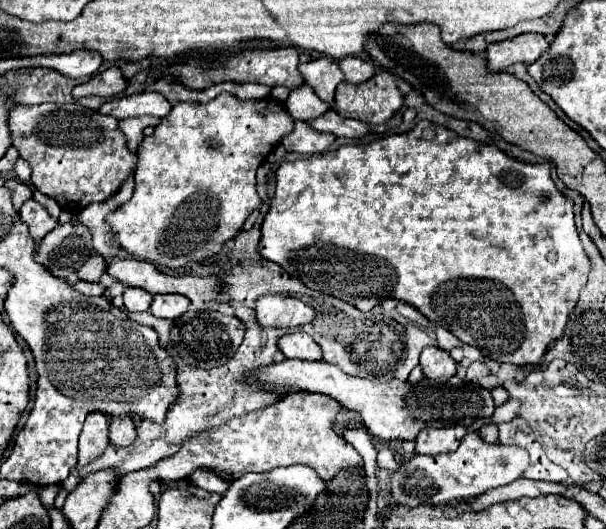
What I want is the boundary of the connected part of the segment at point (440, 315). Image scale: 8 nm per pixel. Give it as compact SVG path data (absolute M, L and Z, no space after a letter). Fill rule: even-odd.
M420 120L416 128L404 134L378 138L368 144L356 144L356 146L346 144L340 146L338 152L336 150L324 152L306 160L282 162L274 174L274 198L270 202L270 210L260 228L262 238L258 244L258 252L270 262L280 264L290 276L296 278L328 276L328 280L304 280L304 284L312 290L346 300L348 304L354 304L360 310L370 310L372 306L380 304L386 298L396 298L418 308L430 322L438 322L438 326L450 330L464 344L486 350L486 354L482 354L484 358L496 362L510 362L516 366L526 366L526 364L538 366L544 352L548 350L548 344L564 334L566 320L574 310L574 304L578 302L578 292L586 284L590 272L590 260L580 244L574 226L572 206L574 206L572 198L564 196L554 186L548 164L518 162L506 156L504 152L500 152L496 146L478 144L476 140L462 138L442 126L430 124L428 120ZM426 132L432 132L432 138L426 138Z

